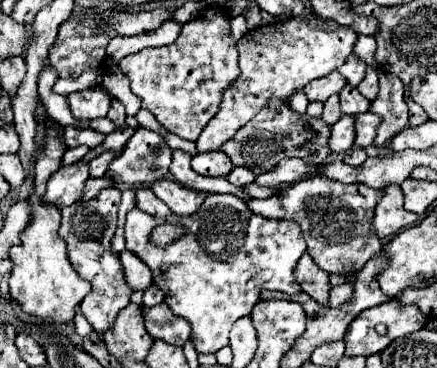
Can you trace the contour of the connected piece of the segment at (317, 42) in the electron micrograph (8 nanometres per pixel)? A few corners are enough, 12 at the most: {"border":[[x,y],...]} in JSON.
{"border":[[299,19],[247,31],[241,75],[195,141],[221,149],[269,99],[345,63],[357,33]]}

